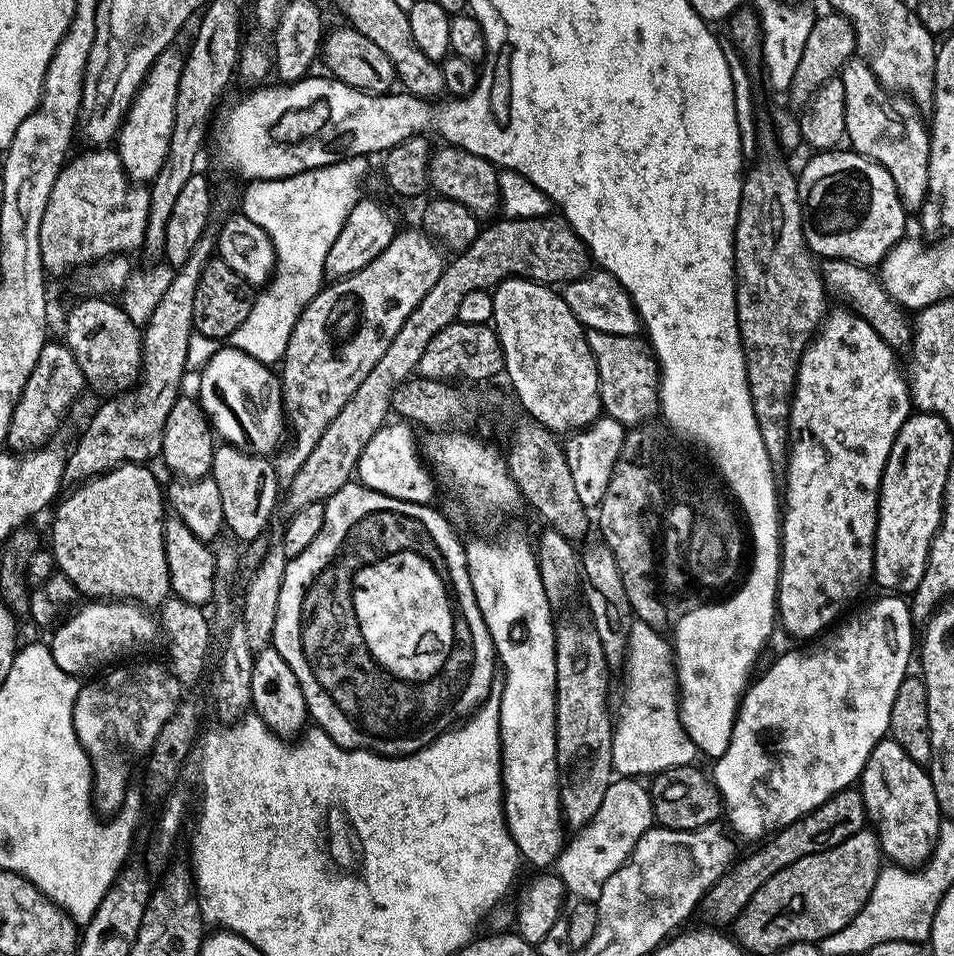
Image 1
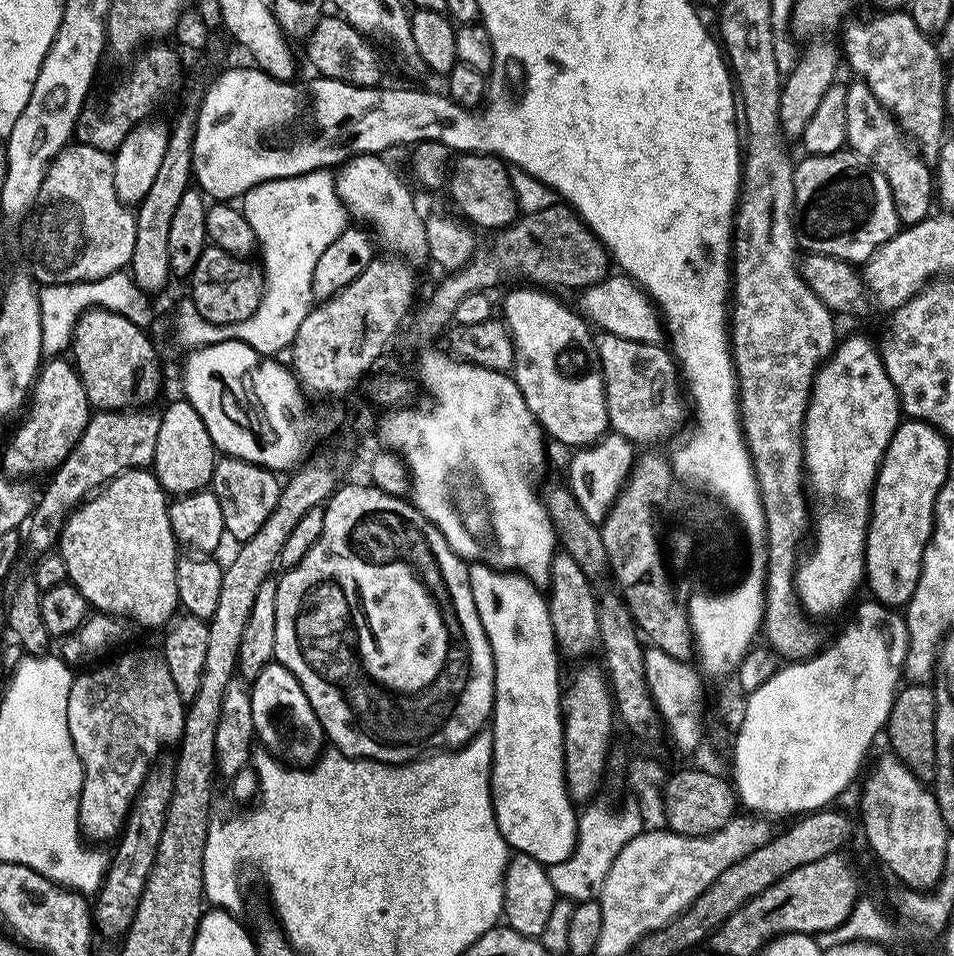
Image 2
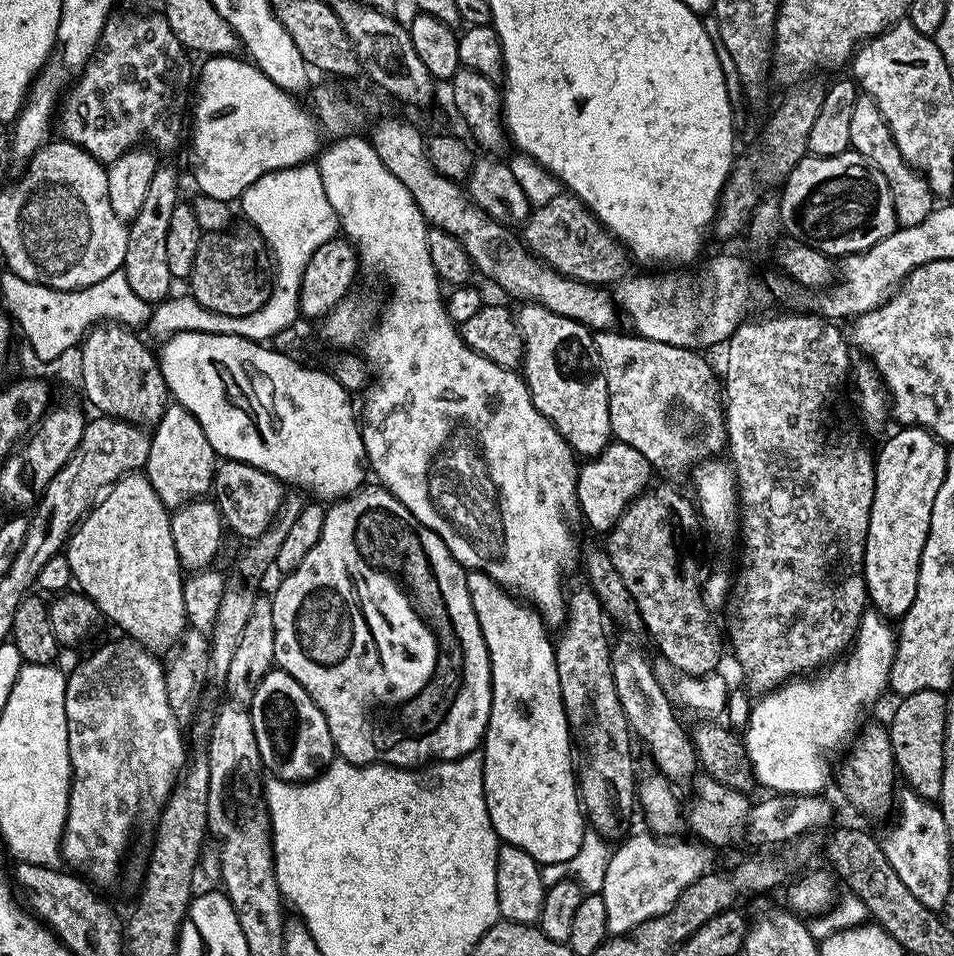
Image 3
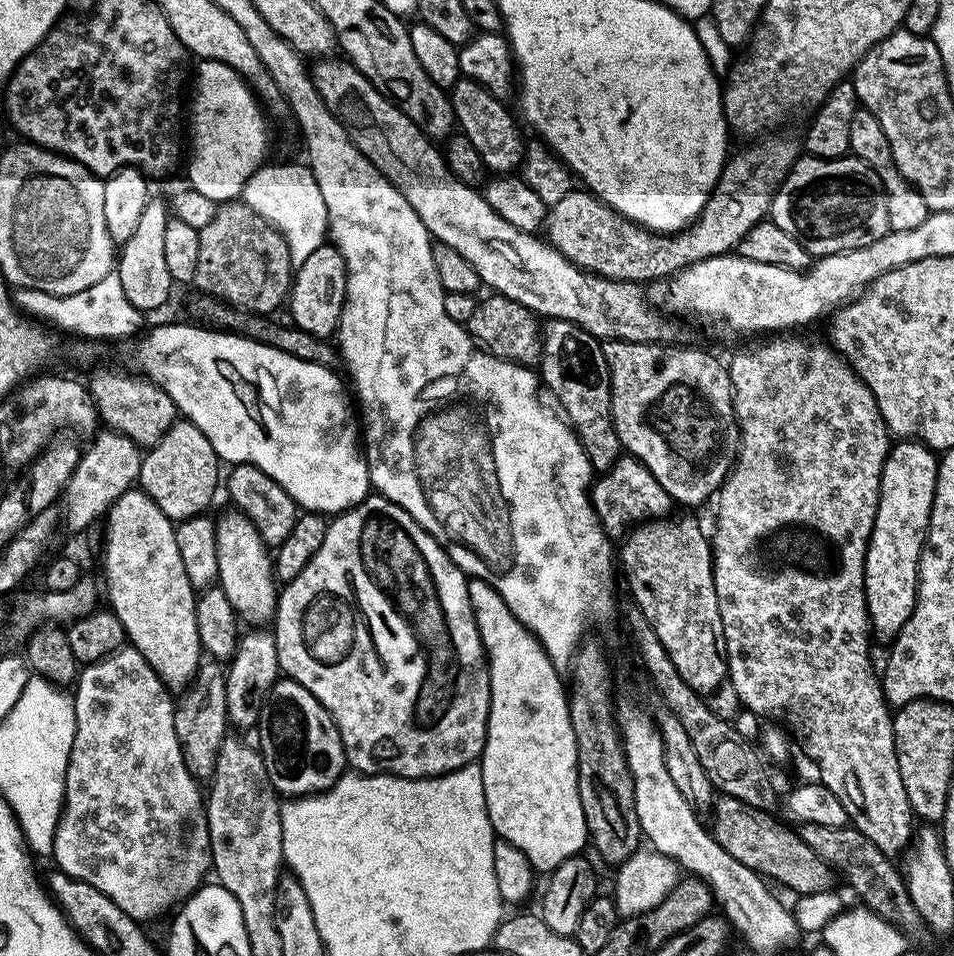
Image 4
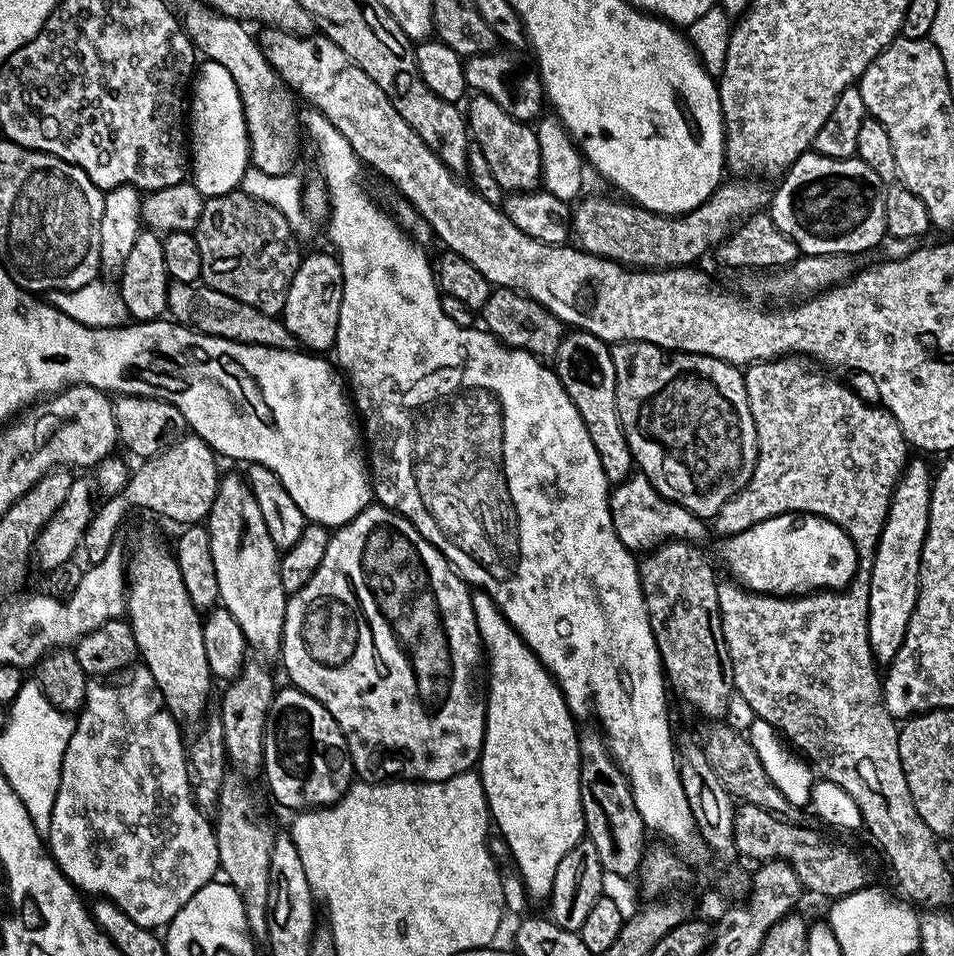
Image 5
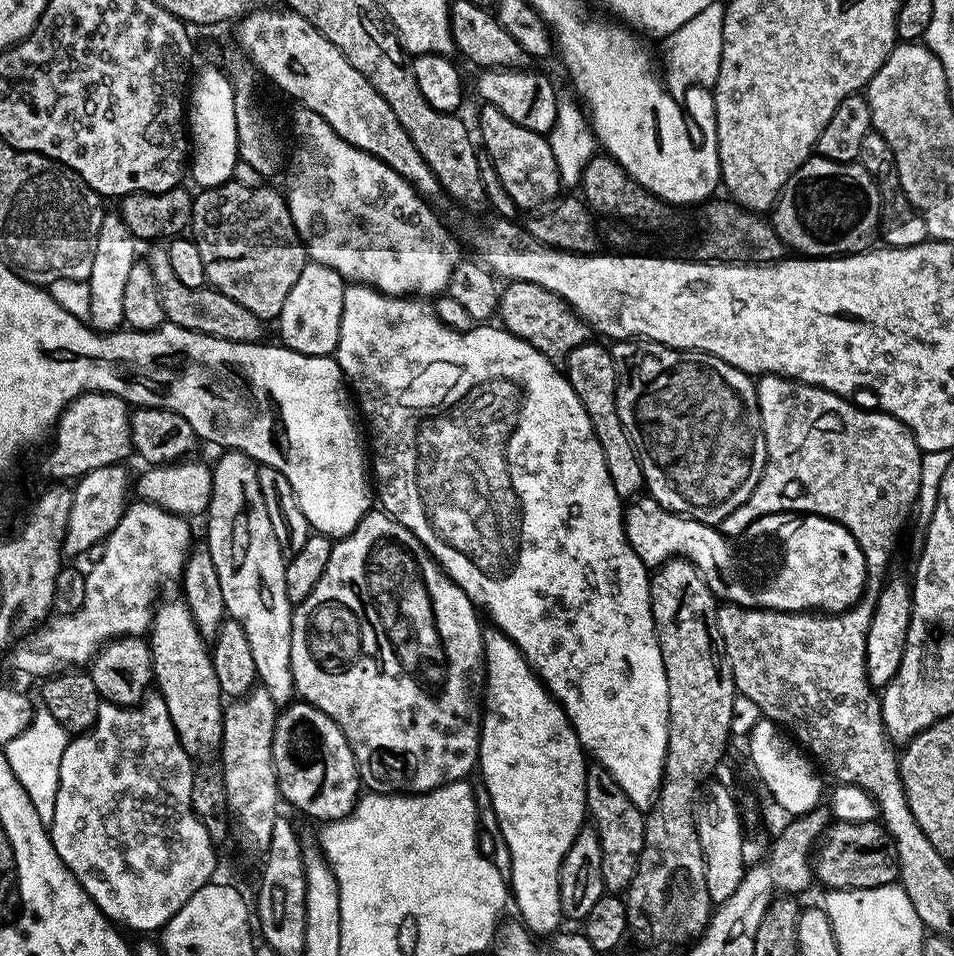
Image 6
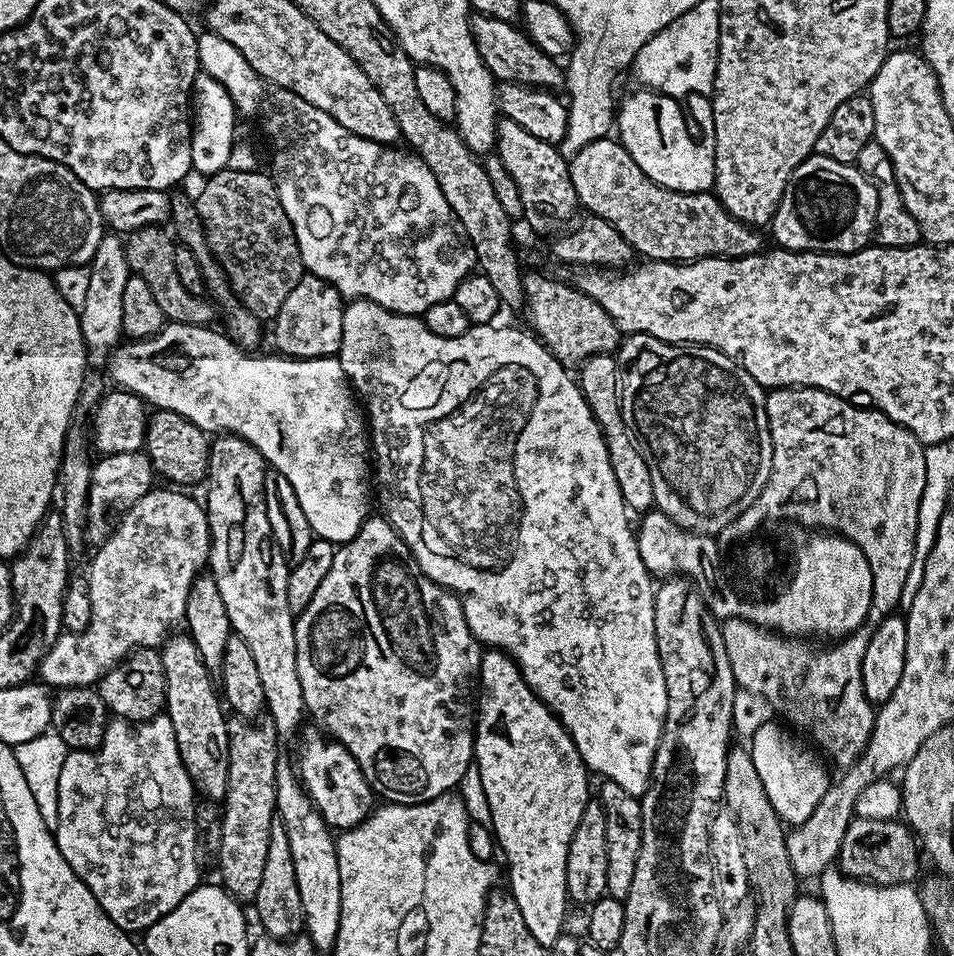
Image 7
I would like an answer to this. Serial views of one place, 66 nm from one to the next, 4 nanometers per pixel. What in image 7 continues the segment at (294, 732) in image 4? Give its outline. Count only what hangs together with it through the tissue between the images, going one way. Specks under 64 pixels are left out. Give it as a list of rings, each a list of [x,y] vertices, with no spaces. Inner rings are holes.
[[[311,727],[299,729],[300,741],[296,744],[296,760],[294,759],[294,767],[304,786],[304,792],[312,799],[329,828],[356,828],[374,810],[372,787],[366,782],[358,762],[354,762],[354,754],[350,754],[350,750],[346,750],[336,740],[326,738],[319,727]]]

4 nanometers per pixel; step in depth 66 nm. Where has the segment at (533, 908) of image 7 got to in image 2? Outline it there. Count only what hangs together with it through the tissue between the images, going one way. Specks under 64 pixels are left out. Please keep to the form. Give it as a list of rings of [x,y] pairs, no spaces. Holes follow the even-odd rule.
[[[476,562],[468,569],[470,594],[474,594],[474,606],[478,610],[478,618],[482,622],[482,630],[492,647],[492,661],[494,662],[494,698],[492,699],[492,714],[490,717],[490,731],[492,733],[492,805],[498,822],[498,830],[509,849],[532,853],[538,863],[549,866],[558,862],[566,862],[569,854],[575,850],[576,825],[578,812],[574,801],[568,795],[568,784],[564,780],[564,717],[560,711],[560,697],[562,695],[562,676],[560,680],[560,660],[554,626],[550,622],[550,610],[545,593],[532,581],[527,580],[518,572],[492,568],[489,564]]]

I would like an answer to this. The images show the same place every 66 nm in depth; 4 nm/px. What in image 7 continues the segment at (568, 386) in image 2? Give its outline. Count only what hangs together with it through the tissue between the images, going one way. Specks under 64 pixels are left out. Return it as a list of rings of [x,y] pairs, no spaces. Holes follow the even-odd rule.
[[[615,355],[591,356],[579,365],[578,383],[580,393],[586,398],[594,418],[600,424],[600,433],[604,436],[606,450],[610,454],[610,466],[614,466],[614,478],[618,482],[618,490],[622,490],[622,498],[626,507],[636,514],[653,511],[654,482],[650,482],[650,466],[646,466],[646,458],[632,431],[626,426],[626,418],[622,418],[620,405],[620,365]]]

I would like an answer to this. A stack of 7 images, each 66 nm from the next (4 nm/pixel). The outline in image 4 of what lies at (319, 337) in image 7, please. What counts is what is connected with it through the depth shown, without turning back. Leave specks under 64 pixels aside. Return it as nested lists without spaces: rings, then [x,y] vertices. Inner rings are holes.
[[[325,242],[295,269],[286,308],[292,311],[291,323],[306,334],[332,338],[337,335],[340,315],[346,298],[348,271],[342,254],[330,242]]]

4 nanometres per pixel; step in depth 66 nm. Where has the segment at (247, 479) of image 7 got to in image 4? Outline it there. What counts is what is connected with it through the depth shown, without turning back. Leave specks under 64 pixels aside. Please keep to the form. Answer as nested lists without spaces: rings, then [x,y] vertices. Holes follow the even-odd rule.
[[[233,510],[224,517],[216,520],[216,541],[218,542],[218,584],[224,589],[226,598],[234,606],[241,621],[249,620],[249,625],[260,626],[271,621],[276,614],[276,601],[278,599],[278,584],[274,579],[274,560],[270,555],[269,545],[264,543],[256,524],[245,512]]]

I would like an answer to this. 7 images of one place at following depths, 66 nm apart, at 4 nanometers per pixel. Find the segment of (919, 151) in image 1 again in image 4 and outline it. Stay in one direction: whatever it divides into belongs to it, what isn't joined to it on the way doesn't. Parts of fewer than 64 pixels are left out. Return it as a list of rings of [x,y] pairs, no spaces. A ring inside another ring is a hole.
[[[863,106],[857,107],[854,119],[850,122],[850,152],[858,159],[865,160],[878,174],[886,194],[886,214],[891,231],[914,230],[917,226],[922,226],[922,222],[926,222],[930,214],[926,198],[922,198],[918,189],[900,173],[892,157],[890,142],[886,142],[886,130],[882,130],[882,122]]]

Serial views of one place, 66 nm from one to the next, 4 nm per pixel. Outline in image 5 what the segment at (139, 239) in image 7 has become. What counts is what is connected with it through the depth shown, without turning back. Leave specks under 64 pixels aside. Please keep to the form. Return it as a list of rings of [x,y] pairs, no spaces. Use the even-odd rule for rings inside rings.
[[[171,281],[167,290],[168,312],[171,319],[185,328],[208,336],[220,336],[223,340],[236,340],[240,344],[261,345],[263,348],[278,348],[295,351],[299,344],[279,317],[266,315],[257,307],[224,295],[205,284],[188,284]]]

